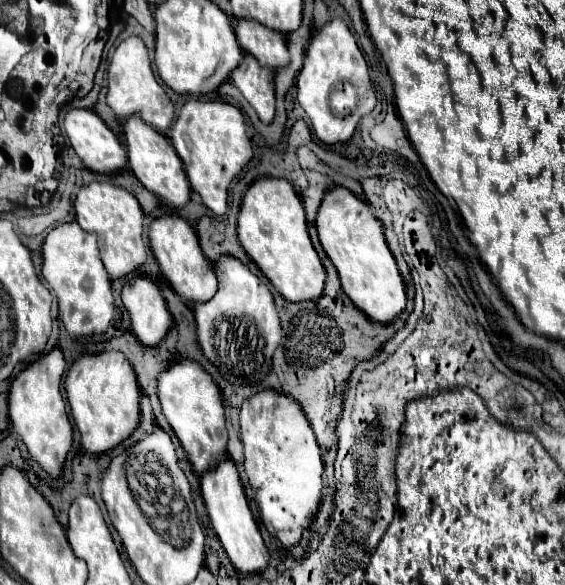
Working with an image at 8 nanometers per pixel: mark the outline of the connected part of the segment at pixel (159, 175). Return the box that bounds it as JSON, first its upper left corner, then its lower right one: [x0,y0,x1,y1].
[124,114,190,208]

